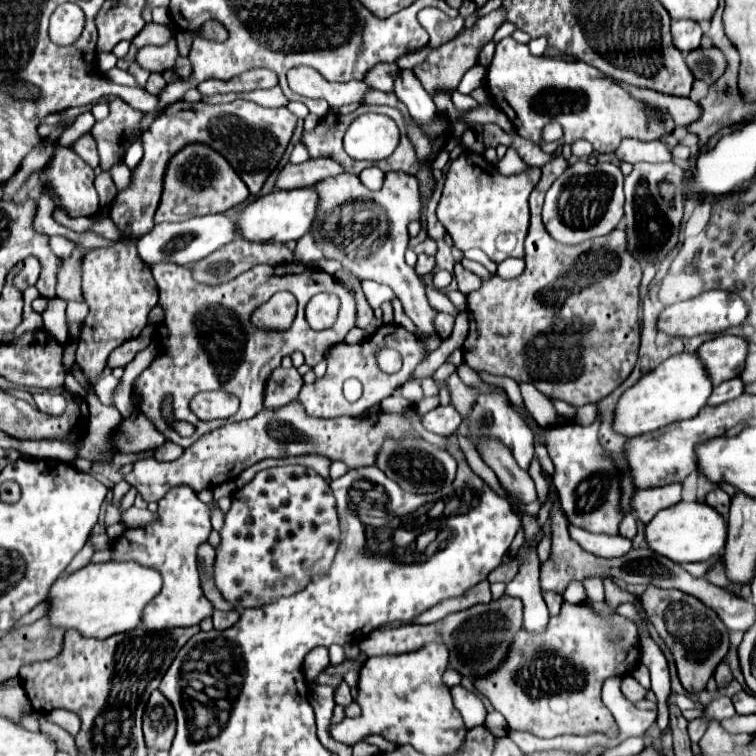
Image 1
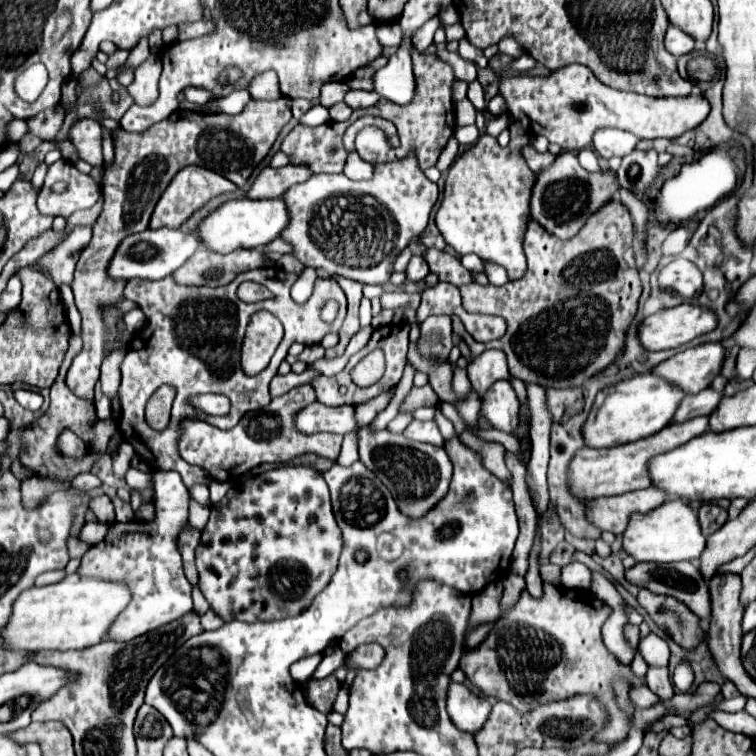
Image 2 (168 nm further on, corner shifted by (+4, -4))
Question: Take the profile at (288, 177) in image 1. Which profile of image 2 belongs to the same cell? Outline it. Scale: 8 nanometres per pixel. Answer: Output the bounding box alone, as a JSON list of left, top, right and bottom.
[248,165,312,199]

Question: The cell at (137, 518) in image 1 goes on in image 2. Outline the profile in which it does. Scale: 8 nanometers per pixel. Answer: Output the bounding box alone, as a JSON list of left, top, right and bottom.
[80,521,112,545]

